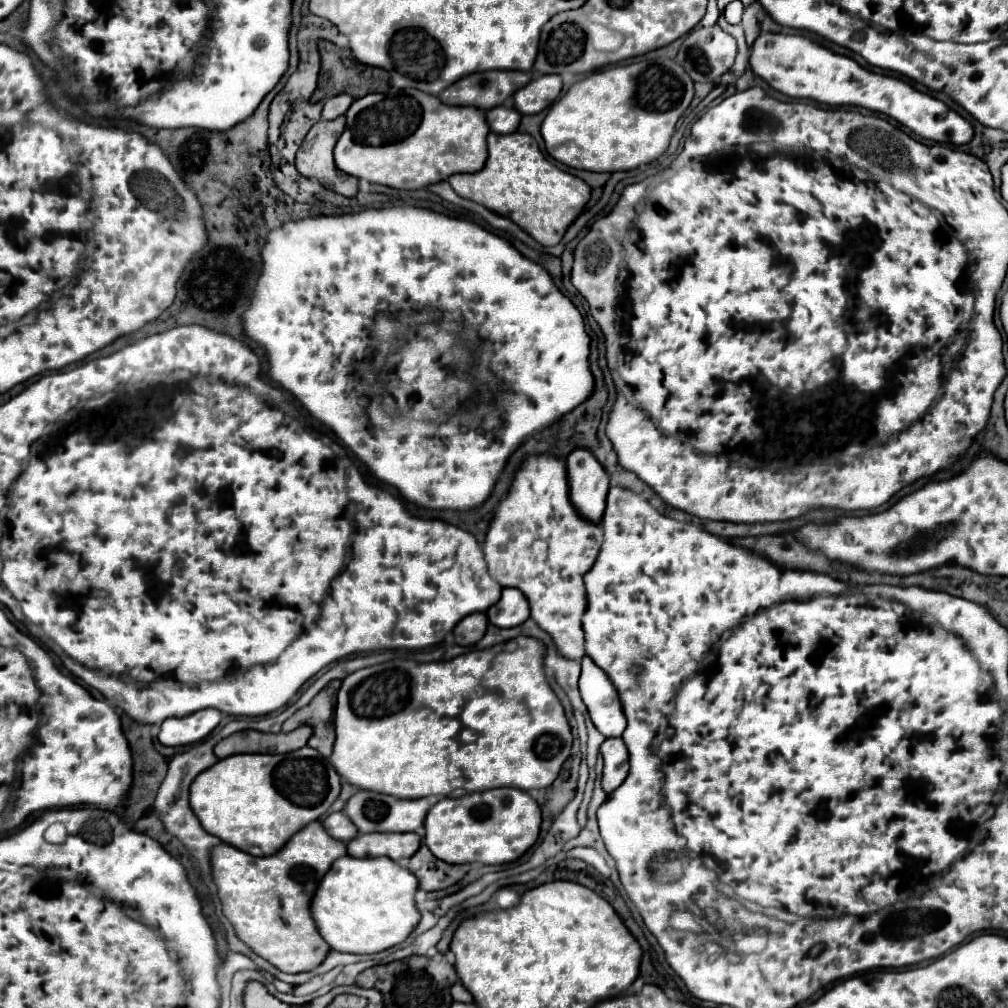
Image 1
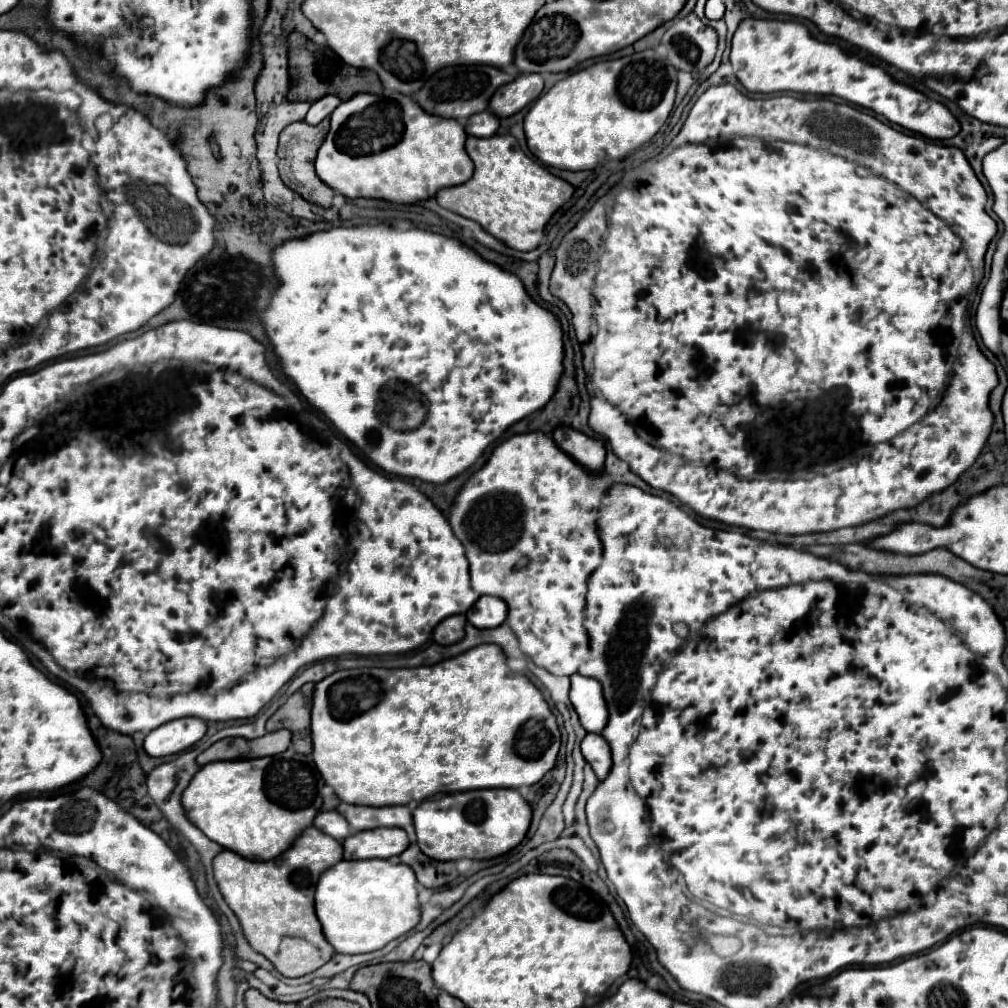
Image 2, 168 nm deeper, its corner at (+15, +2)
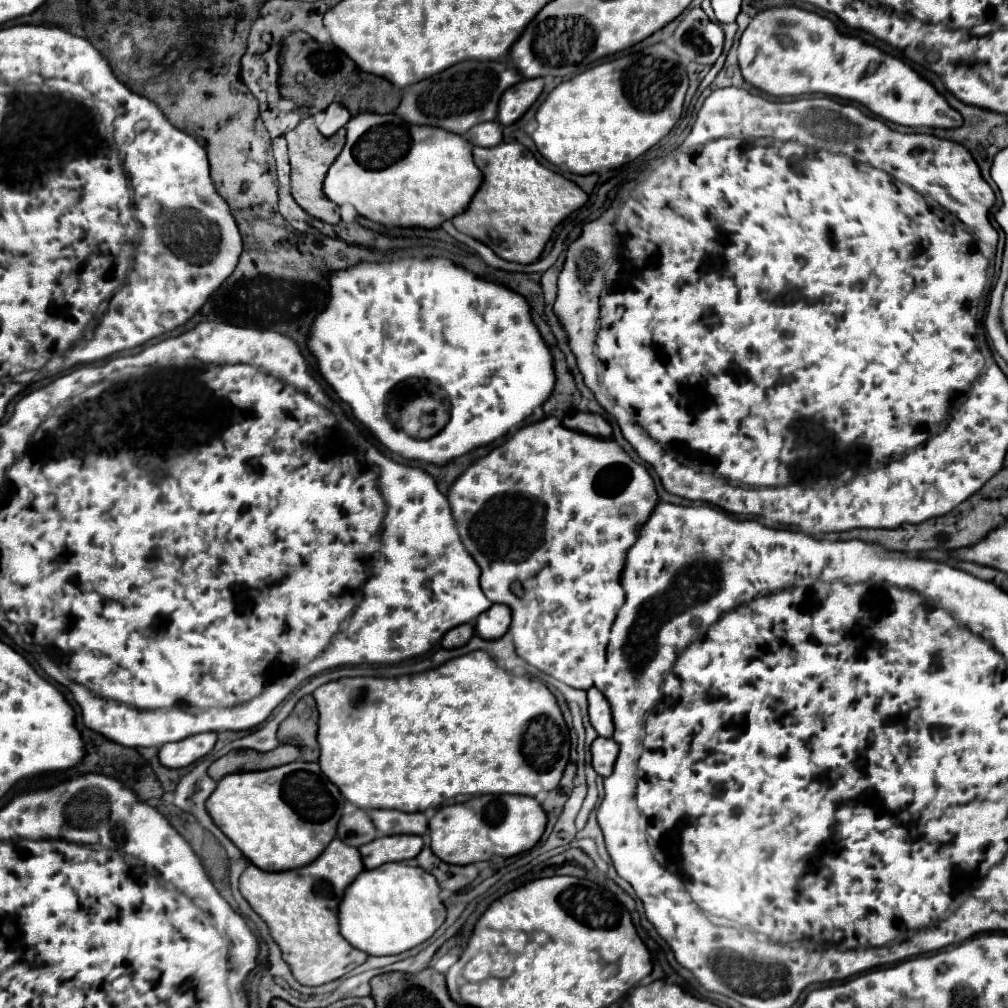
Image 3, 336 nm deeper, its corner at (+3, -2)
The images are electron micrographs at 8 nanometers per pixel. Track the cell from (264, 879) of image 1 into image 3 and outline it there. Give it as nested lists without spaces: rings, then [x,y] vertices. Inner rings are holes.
[[[335,838],[315,862],[311,862],[303,868],[295,868],[295,870],[287,870],[287,872],[265,872],[265,870],[249,864],[249,868],[241,874],[239,890],[241,890],[243,898],[267,922],[273,940],[279,944],[279,948],[283,952],[283,960],[291,966],[291,972],[293,972],[293,976],[299,984],[321,986],[321,984],[333,982],[333,980],[345,976],[347,972],[351,972],[355,966],[361,966],[367,960],[365,952],[359,952],[359,956],[353,956],[357,952],[341,936],[339,920],[337,920],[337,910],[339,910],[339,904],[343,900],[343,894],[345,894],[347,886],[363,870],[365,870],[365,866],[363,866],[359,850],[351,848],[351,846],[347,846],[347,844],[343,844],[341,840]]]

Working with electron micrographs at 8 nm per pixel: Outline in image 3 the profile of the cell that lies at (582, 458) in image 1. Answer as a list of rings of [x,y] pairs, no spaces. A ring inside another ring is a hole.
[[[575,412],[563,418],[563,424],[571,430],[579,430],[591,436],[601,436],[601,438],[609,438],[611,436],[611,424],[601,416],[601,414],[593,414],[593,412]]]

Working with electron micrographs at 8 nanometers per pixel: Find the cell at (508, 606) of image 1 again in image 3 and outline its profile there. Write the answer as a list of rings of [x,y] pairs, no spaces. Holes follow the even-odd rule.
[[[493,604],[487,612],[477,618],[475,630],[483,640],[497,640],[501,638],[511,624],[511,610],[505,604]]]

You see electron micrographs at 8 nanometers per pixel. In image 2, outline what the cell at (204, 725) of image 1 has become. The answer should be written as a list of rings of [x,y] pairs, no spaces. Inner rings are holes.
[[[195,716],[173,720],[145,736],[145,752],[149,756],[169,756],[183,752],[201,740],[205,730],[205,720],[197,720]]]

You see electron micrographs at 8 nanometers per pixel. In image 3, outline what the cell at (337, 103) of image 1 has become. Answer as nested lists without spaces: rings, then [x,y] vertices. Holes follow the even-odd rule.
[[[333,102],[325,112],[315,114],[315,124],[323,136],[333,136],[337,130],[341,130],[349,122],[349,118],[351,118],[349,110]]]

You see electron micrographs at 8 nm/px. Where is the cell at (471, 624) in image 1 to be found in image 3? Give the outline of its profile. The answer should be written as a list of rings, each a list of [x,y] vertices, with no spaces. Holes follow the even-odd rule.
[[[471,624],[455,626],[453,630],[449,630],[449,632],[443,636],[441,646],[443,646],[443,648],[447,648],[447,650],[451,650],[451,648],[459,648],[459,646],[465,646],[465,644],[471,640],[473,632],[475,632],[475,630],[473,630],[473,626],[471,626]]]

